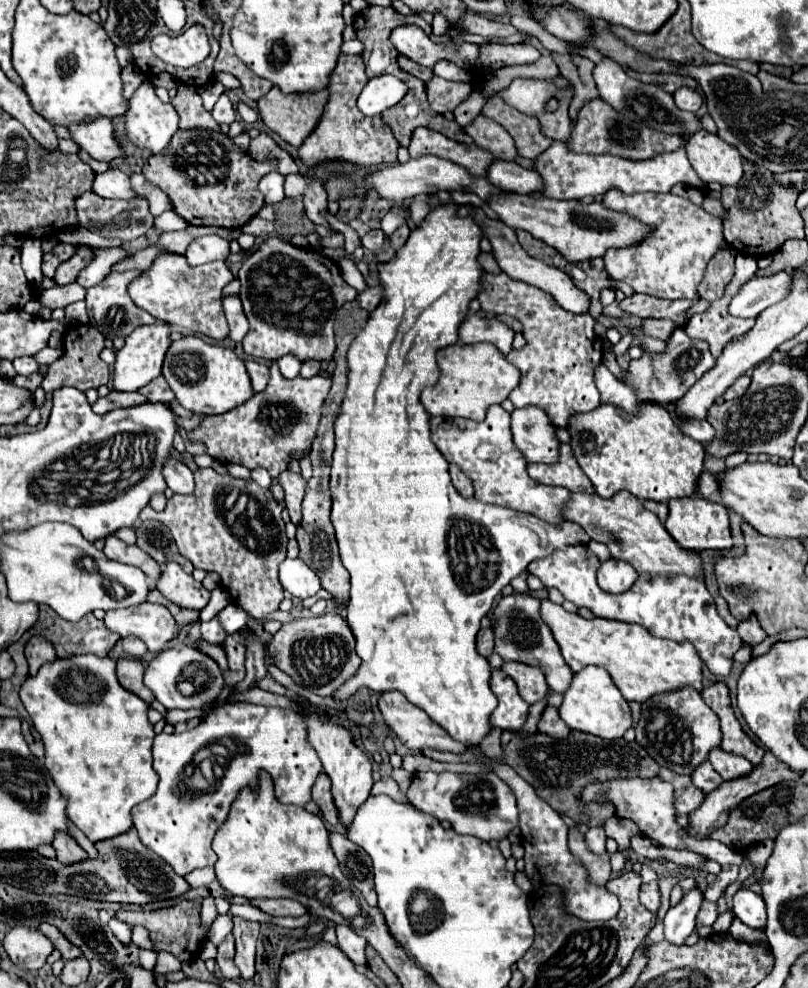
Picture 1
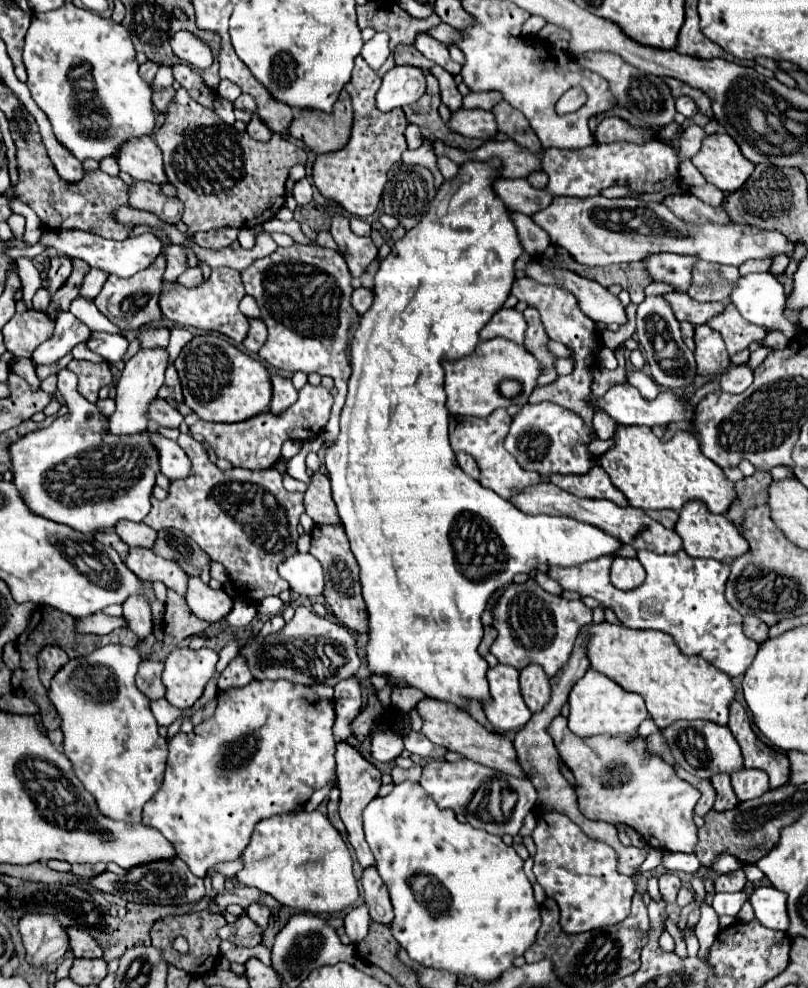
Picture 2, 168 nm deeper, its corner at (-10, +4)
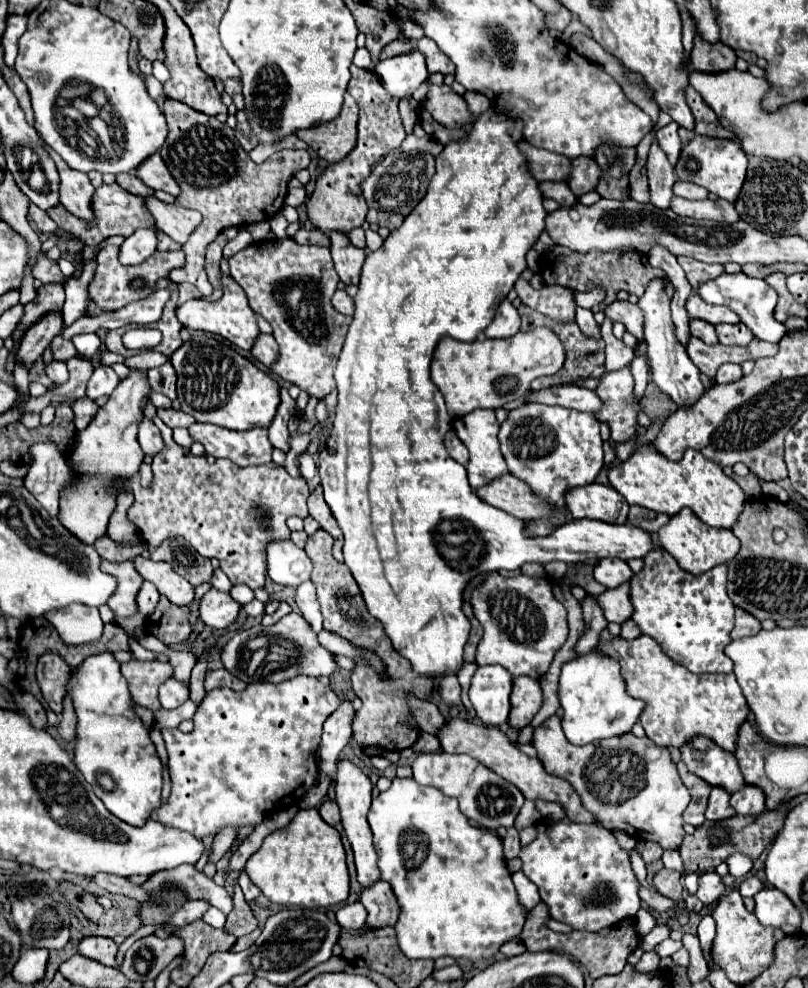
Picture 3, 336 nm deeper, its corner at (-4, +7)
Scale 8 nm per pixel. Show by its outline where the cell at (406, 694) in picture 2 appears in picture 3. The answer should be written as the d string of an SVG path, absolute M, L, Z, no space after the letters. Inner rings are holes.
M449 674L449 676L443 676L439 680L439 696L445 704L449 704L451 708L453 706L459 706L463 708L463 702L461 702L461 686L457 682L457 676Z

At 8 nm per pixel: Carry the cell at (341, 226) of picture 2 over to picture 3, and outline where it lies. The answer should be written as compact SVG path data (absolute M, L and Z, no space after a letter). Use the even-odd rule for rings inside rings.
M329 232L331 238L331 256L335 270L345 284L359 284L361 268L365 262L365 250L353 246L349 238L341 232Z

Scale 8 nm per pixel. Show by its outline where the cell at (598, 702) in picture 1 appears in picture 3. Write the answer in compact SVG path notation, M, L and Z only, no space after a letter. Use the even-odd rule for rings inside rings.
M597 652L573 658L563 664L559 678L559 700L565 712L563 732L567 740L577 746L631 732L645 706L643 700L635 700L625 692L619 664L607 656L601 658L601 654Z

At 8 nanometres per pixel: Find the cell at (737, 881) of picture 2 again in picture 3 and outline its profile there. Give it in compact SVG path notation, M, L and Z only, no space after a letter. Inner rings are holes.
M703 872L697 888L697 898L703 904L711 904L719 900L719 896L725 892L725 884L717 872Z

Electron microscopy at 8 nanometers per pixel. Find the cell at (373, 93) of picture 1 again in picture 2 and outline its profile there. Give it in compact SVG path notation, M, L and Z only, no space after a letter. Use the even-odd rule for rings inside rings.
M395 65L383 75L383 85L377 93L377 105L383 111L405 107L421 99L425 93L425 71L411 65Z

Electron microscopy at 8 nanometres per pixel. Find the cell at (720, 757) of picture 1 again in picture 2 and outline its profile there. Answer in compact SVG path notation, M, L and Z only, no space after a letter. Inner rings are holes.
M741 769L739 773L731 773L731 783L739 801L757 799L769 789L767 773L759 773L759 769Z

